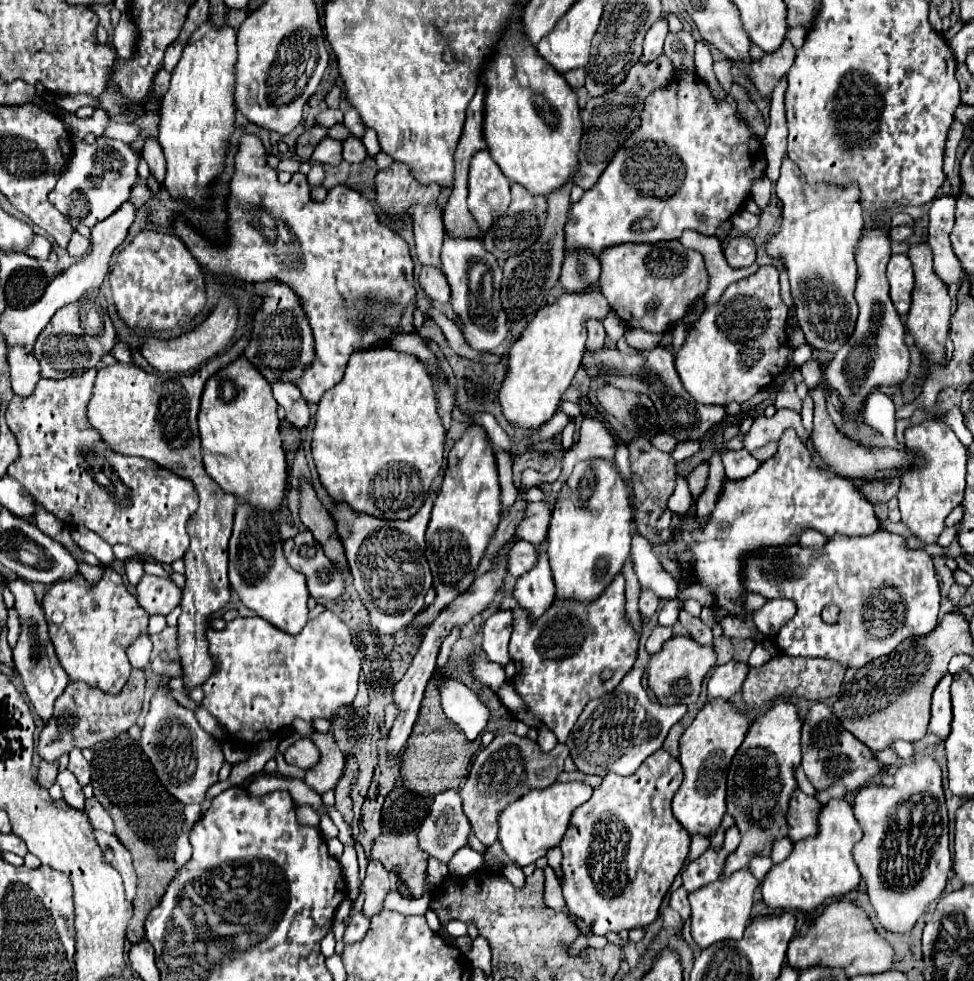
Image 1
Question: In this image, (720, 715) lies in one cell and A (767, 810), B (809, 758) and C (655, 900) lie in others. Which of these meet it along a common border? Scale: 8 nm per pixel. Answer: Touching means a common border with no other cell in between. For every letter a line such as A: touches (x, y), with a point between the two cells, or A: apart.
A: touches (728, 768)
B: apart
C: touches (672, 798)

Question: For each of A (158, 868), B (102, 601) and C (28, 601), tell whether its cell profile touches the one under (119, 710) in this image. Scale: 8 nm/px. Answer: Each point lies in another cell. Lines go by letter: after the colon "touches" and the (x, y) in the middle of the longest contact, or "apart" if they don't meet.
A: touches (105, 742)
B: touches (101, 689)
C: touches (54, 701)

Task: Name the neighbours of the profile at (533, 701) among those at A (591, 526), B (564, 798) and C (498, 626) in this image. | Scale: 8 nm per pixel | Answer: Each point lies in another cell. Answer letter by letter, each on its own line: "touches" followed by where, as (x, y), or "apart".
A: touches (592, 600)
B: apart
C: touches (512, 628)

